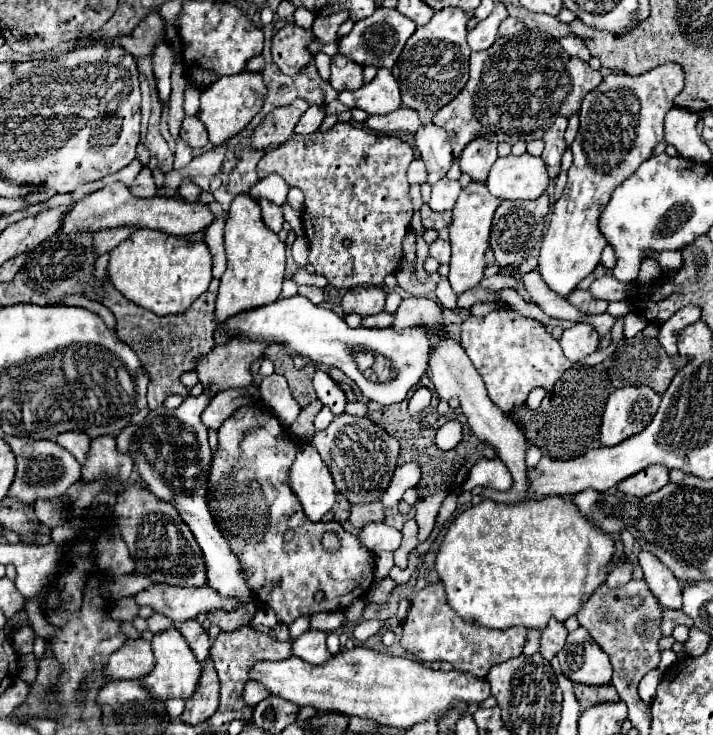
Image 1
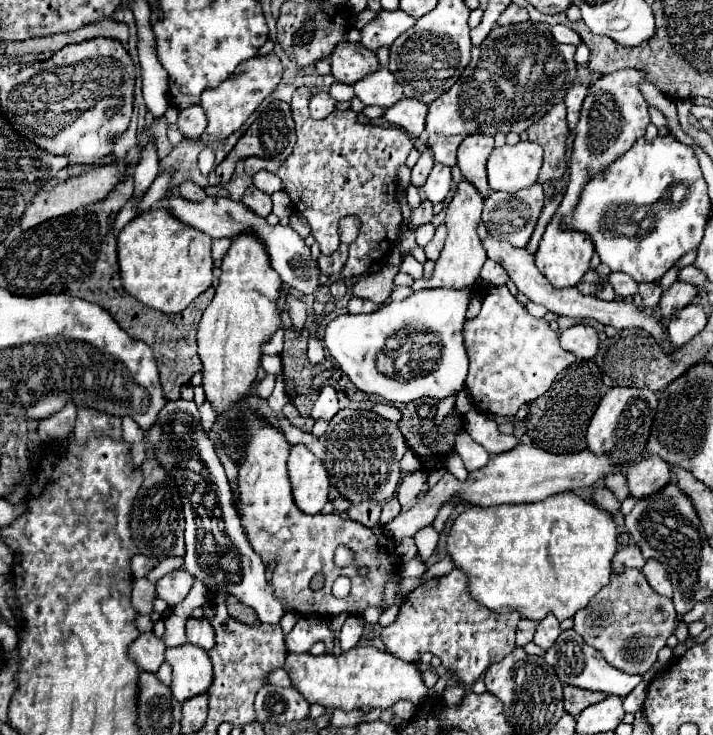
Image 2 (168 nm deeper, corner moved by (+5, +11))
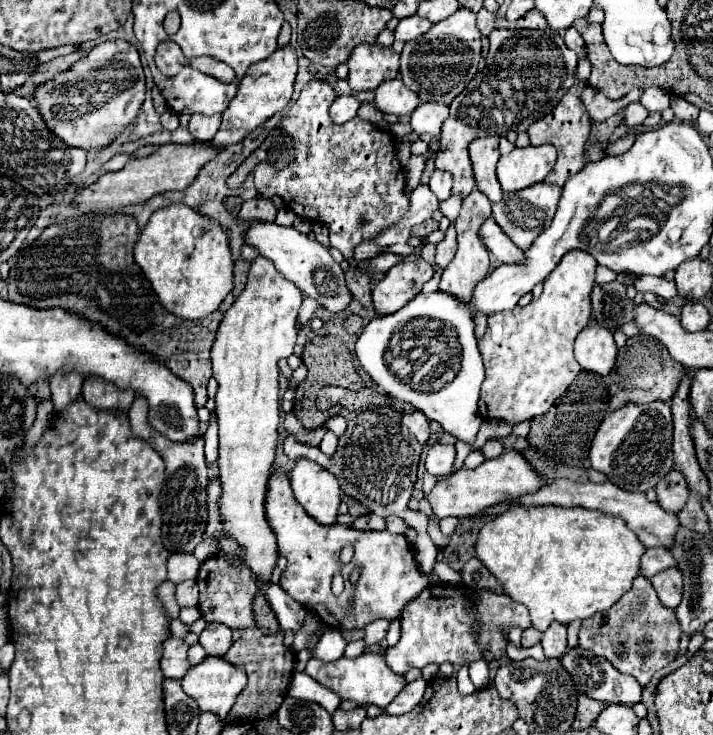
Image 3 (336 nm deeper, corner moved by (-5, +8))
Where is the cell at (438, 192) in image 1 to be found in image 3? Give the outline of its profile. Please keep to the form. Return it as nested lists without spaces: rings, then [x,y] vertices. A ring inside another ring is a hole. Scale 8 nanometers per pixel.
[[[435,170],[429,182],[429,188],[435,192],[439,200],[447,200],[451,196],[451,174]]]

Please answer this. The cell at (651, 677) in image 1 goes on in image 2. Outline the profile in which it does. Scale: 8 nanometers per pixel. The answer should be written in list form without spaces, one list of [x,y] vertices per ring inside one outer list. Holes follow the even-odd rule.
[[[573,629],[563,631],[559,635],[557,643],[553,645],[553,649],[545,651],[543,659],[555,669],[561,683],[581,687],[581,689],[589,689],[589,691],[601,691],[601,693],[607,693],[607,695],[625,697],[643,681],[641,675],[627,675],[627,673],[607,665],[607,661],[603,661],[603,657],[601,657],[601,653],[597,653],[597,649],[593,649],[591,645],[585,645],[583,637],[577,635]]]

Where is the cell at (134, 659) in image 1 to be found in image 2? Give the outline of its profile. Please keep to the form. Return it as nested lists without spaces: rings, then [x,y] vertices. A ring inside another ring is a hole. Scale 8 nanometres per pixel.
[[[141,633],[131,645],[131,657],[137,661],[141,671],[157,673],[161,663],[165,661],[165,643],[153,633]]]

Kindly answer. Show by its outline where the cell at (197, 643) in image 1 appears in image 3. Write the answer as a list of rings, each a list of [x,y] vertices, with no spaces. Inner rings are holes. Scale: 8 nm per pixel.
[[[211,622],[201,632],[199,644],[205,648],[207,656],[223,656],[231,648],[231,644],[233,644],[231,630],[227,626],[223,626],[223,624]]]

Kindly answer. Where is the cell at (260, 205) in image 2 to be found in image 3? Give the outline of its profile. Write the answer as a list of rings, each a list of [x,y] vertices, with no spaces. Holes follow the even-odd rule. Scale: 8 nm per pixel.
[[[253,198],[243,202],[239,218],[241,220],[261,220],[261,222],[275,222],[277,208],[267,198]]]

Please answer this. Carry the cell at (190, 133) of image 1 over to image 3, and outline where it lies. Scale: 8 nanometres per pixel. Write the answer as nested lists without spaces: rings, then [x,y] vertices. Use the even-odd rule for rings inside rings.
[[[193,114],[189,122],[189,132],[197,142],[207,142],[213,140],[213,136],[219,130],[219,124],[221,124],[221,114],[213,114],[213,116]]]

